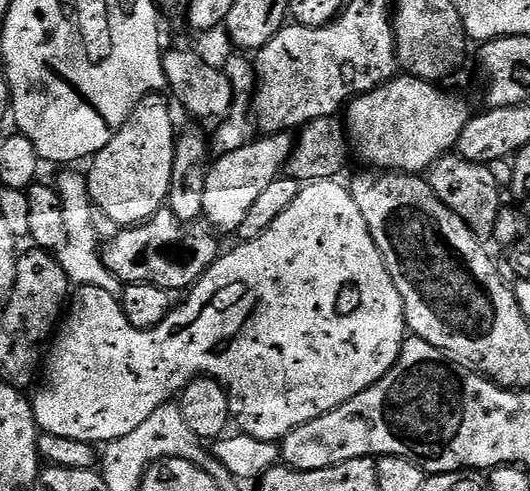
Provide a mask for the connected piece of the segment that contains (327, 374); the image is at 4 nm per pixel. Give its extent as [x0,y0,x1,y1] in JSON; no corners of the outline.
[32,179,406,445]

